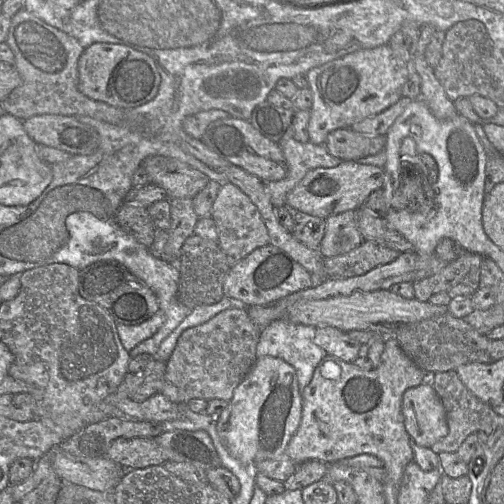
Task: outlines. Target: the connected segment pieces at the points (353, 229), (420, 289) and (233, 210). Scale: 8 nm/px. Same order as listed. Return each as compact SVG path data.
M355 210L332 215L325 220L325 234L319 246L324 258L345 254L364 242L355 220Z
M464 252L434 275L414 282L414 298L420 302L427 302L434 294L448 292L458 284L467 285L474 291L478 290L483 258L477 253Z
M230 182L220 187L212 206L211 217L216 224L218 244L230 268L255 249L270 244L268 231L259 210L246 194Z

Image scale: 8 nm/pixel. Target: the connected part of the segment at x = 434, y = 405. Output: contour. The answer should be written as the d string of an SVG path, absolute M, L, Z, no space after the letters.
M420 384L407 389L401 410L405 429L418 446L431 448L448 435L445 408L433 386Z

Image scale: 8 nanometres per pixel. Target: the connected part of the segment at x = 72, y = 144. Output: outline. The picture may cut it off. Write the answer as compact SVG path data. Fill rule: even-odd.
M36 115L24 120L23 127L37 144L71 155L93 154L100 143L99 134L94 128L71 115Z

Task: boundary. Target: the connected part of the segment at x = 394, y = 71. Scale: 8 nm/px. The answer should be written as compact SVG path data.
M388 44L361 49L307 72L313 96L308 123L309 141L325 145L329 132L381 113L402 97L402 87L411 74L409 64L396 57Z

